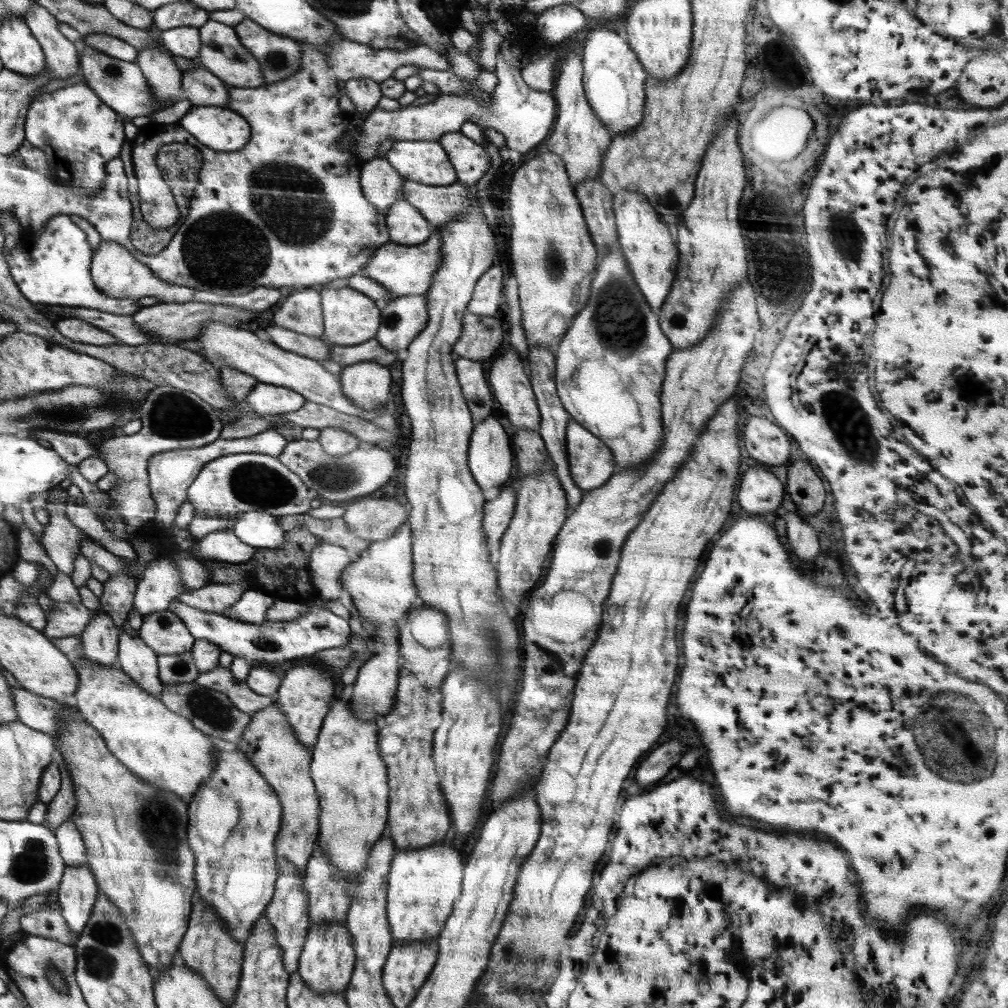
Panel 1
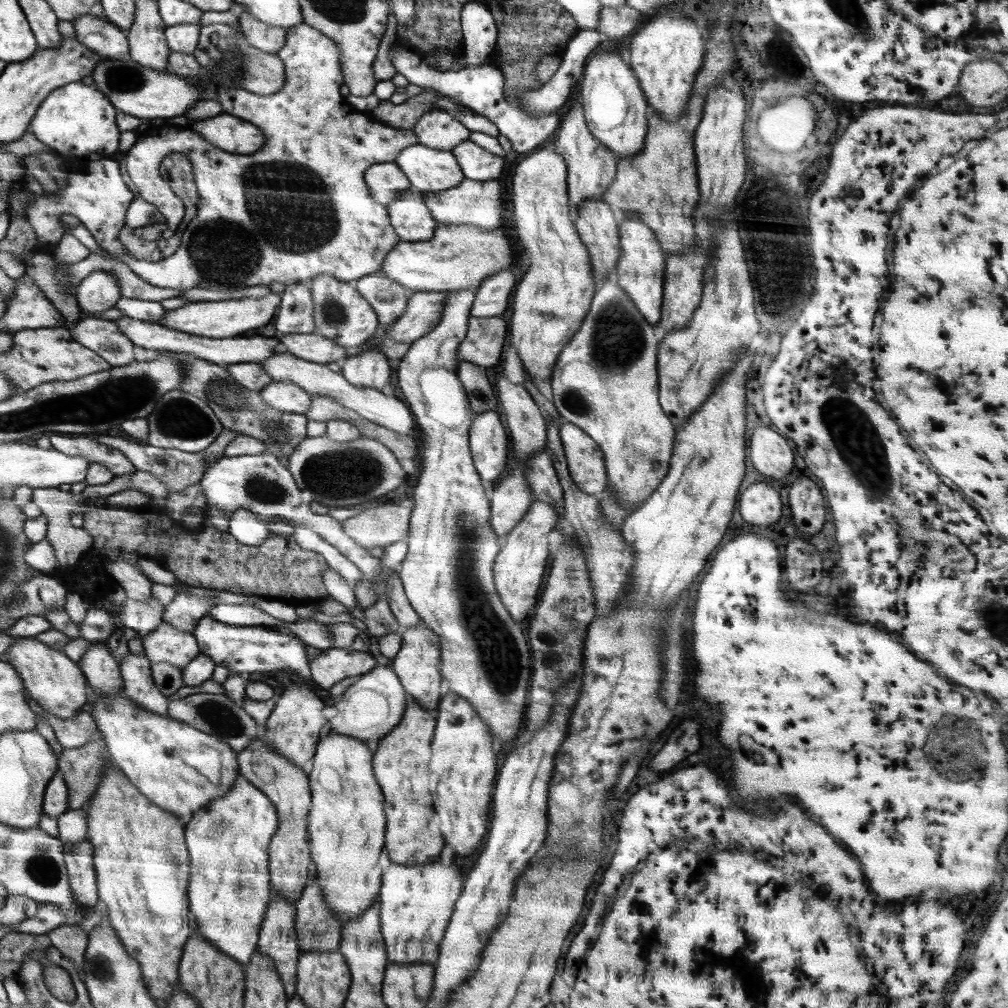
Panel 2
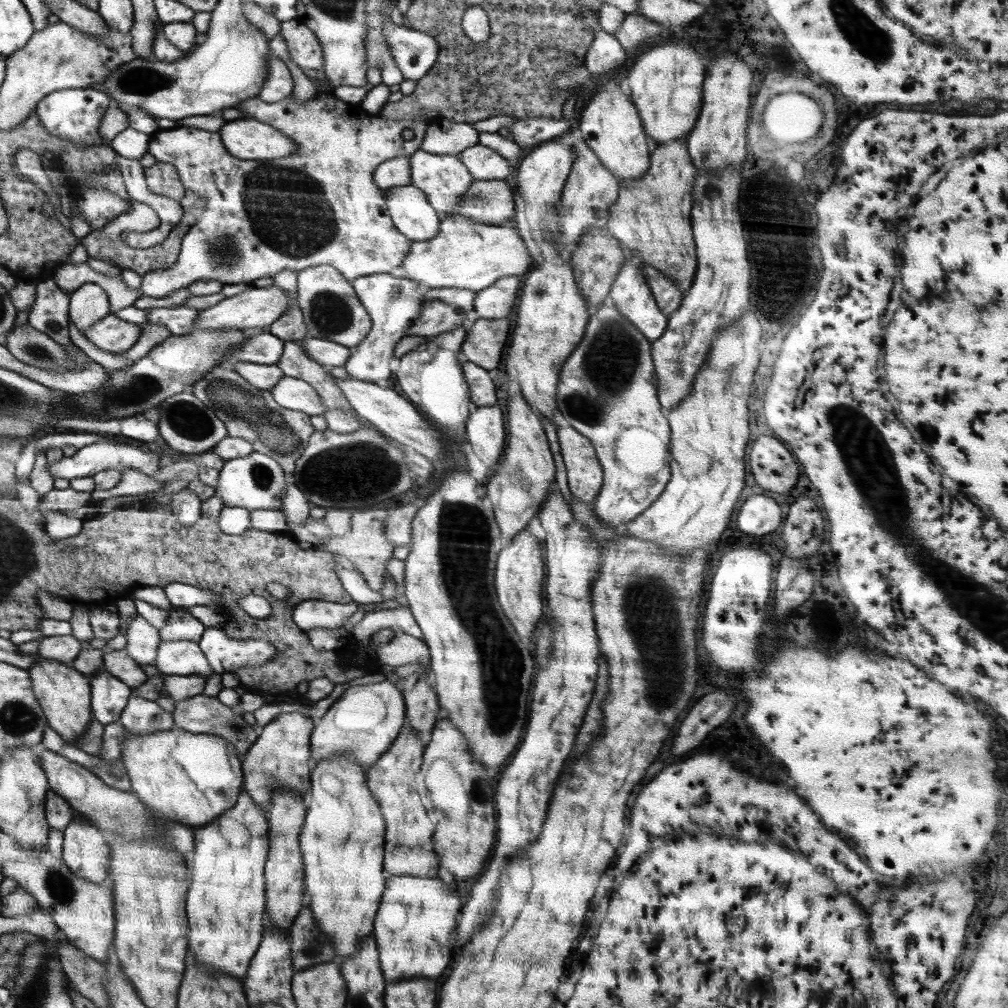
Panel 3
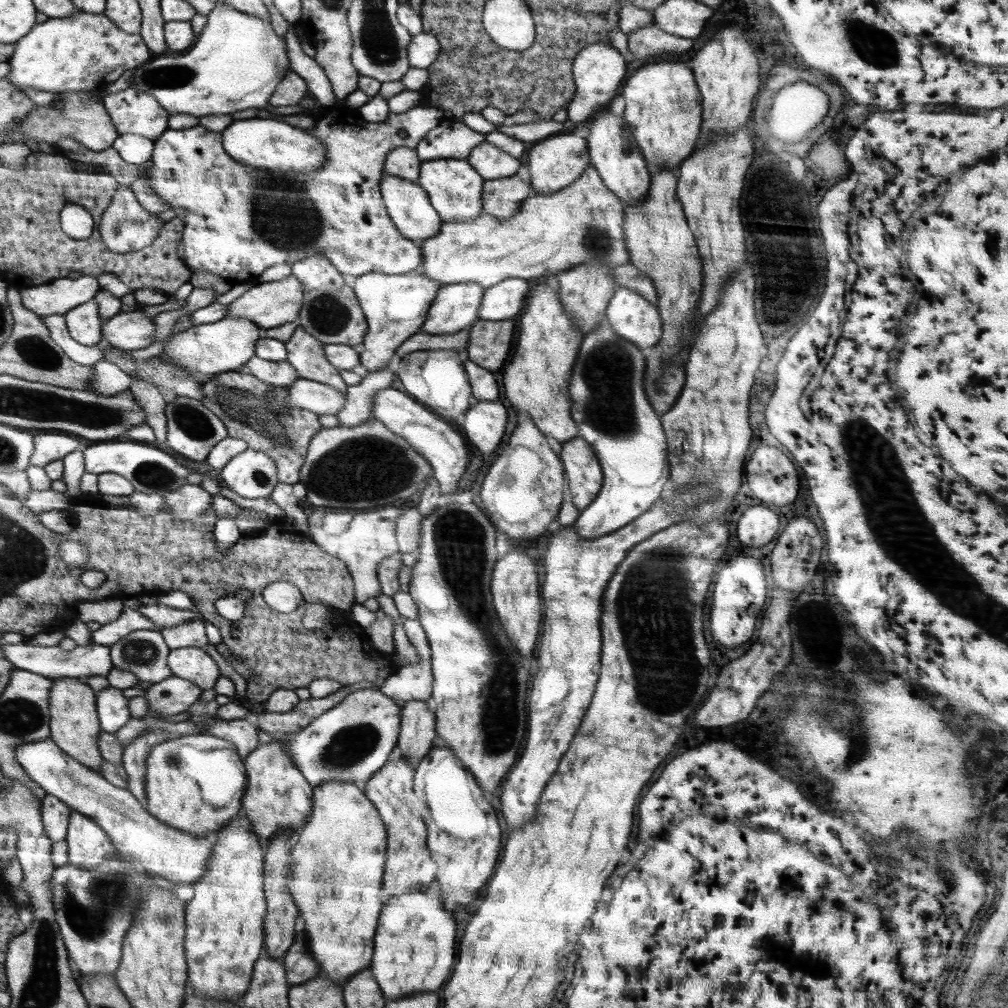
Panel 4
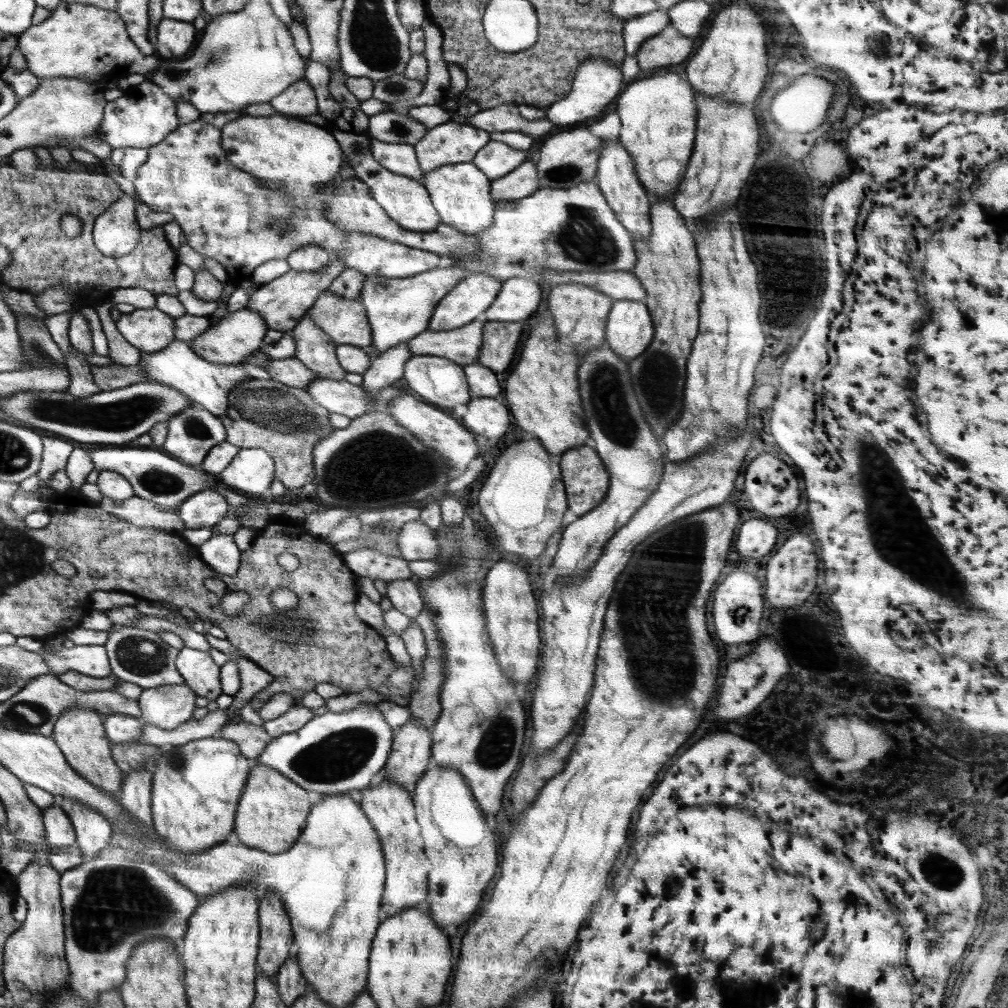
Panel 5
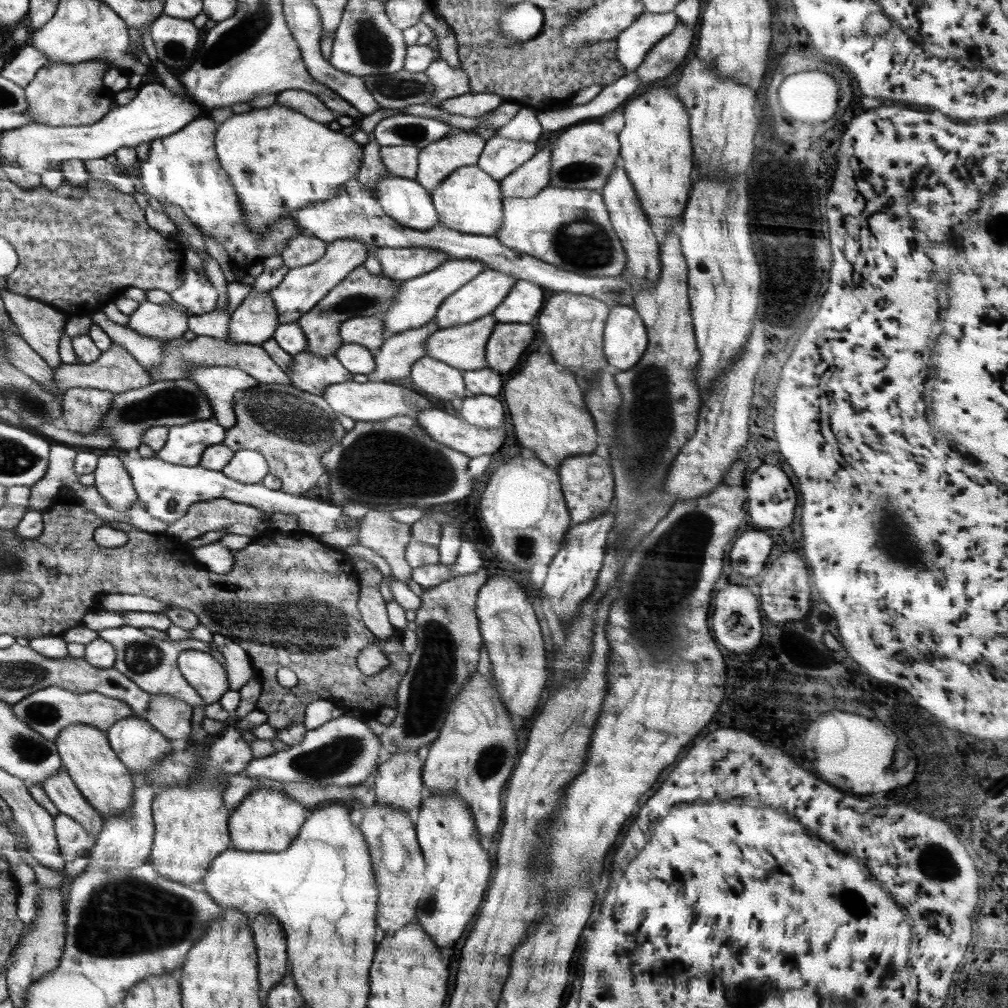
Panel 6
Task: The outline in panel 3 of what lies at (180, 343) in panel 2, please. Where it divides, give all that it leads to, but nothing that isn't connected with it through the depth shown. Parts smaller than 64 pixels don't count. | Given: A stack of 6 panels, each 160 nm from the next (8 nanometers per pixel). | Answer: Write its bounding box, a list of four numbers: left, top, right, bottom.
[227,332,285,364]

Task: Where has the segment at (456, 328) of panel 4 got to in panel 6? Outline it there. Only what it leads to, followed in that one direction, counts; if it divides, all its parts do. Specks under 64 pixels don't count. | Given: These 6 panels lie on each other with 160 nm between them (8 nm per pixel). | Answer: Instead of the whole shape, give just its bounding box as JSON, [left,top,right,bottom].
[435,269,516,328]

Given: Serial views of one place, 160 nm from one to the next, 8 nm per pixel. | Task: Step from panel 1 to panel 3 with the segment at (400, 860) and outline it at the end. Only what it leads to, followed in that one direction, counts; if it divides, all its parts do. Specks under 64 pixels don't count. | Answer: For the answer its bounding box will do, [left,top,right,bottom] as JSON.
[373,876,460,982]

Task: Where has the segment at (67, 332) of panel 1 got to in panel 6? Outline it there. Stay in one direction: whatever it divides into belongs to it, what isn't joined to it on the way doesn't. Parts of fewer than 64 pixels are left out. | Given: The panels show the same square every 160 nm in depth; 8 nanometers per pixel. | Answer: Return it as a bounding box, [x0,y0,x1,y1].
[126,300,189,342]

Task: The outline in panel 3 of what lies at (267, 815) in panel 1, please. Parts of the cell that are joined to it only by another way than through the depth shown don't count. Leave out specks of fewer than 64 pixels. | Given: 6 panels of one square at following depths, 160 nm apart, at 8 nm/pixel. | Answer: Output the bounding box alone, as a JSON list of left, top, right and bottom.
[187,789,269,980]

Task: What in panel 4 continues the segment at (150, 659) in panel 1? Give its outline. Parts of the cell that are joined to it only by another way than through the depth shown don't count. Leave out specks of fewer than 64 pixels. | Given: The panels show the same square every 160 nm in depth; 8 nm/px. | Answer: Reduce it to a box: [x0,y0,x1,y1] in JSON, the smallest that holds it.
[123,728,168,807]

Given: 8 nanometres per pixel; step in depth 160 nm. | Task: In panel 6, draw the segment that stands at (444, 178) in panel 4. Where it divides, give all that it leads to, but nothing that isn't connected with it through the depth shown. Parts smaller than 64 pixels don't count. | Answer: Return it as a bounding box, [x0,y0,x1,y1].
[431,164,503,235]

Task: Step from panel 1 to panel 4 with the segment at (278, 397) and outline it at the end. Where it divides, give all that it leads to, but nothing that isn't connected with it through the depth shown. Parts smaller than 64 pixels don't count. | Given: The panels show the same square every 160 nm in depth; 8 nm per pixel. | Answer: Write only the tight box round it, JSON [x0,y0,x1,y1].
[287,377,346,415]

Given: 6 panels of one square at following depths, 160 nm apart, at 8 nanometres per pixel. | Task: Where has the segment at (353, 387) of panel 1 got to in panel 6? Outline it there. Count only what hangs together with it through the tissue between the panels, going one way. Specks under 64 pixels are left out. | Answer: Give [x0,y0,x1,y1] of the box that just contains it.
[381,258,484,336]

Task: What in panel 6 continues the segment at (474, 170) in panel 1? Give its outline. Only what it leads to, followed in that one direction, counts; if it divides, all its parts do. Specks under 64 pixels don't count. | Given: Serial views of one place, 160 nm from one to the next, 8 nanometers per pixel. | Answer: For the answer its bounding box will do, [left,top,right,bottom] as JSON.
[477,135,537,181]

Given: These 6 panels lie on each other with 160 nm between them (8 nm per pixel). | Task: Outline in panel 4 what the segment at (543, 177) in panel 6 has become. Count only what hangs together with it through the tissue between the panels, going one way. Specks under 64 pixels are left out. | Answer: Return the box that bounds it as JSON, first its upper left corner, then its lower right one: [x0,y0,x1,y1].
[482,174,530,218]

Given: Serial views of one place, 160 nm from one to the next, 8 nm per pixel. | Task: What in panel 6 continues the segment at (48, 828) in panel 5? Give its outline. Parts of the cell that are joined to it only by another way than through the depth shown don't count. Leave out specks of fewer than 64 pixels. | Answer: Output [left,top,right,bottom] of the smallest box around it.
[53,814,95,860]

